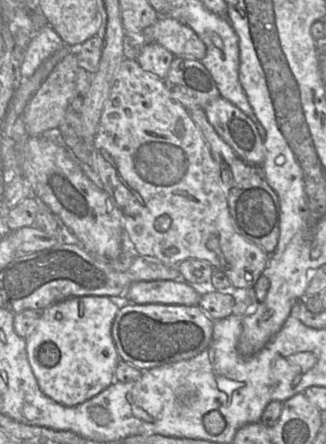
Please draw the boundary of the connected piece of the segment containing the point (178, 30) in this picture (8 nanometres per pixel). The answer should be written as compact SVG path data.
M159 16L157 21L143 31L146 42L158 43L174 56L202 60L206 46L186 24L171 16Z

